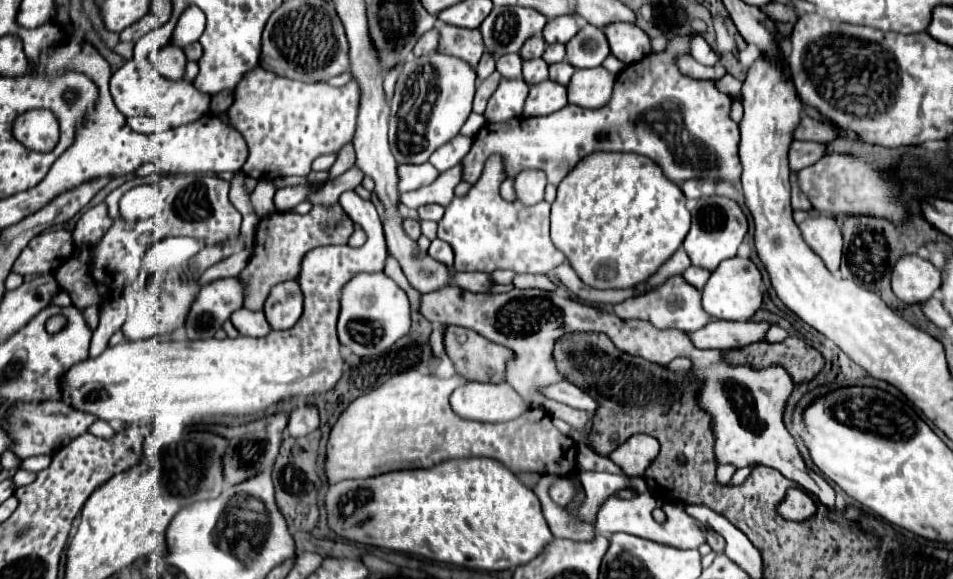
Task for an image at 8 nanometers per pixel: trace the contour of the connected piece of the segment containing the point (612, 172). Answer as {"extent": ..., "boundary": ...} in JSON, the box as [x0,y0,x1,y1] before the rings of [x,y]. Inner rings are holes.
{"extent":[551,152,691,290],"boundary":[[[597,152],[591,154],[589,158],[583,158],[571,172],[567,178],[563,178],[563,182],[557,188],[557,198],[551,206],[551,240],[553,244],[567,256],[571,268],[577,272],[577,276],[591,288],[597,290],[609,290],[609,288],[633,288],[641,282],[645,282],[647,278],[651,278],[671,256],[673,252],[683,244],[687,232],[689,232],[689,224],[691,224],[691,216],[689,210],[685,208],[685,196],[681,194],[681,188],[677,184],[673,184],[671,180],[667,180],[661,172],[661,168],[647,156],[639,156],[639,154],[623,154],[623,152]]]}

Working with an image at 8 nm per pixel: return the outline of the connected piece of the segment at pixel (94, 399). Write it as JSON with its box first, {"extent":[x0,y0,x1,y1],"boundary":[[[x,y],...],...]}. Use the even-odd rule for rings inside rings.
{"extent":[65,190,389,426],"boundary":[[[347,190],[339,196],[339,204],[351,220],[364,229],[367,240],[361,248],[351,246],[321,246],[313,248],[305,254],[301,262],[301,274],[297,278],[305,308],[299,322],[289,330],[271,330],[265,338],[247,338],[237,336],[225,340],[157,340],[153,346],[153,338],[137,340],[137,342],[121,342],[113,348],[107,348],[97,358],[87,358],[79,362],[65,374],[65,392],[69,394],[71,404],[77,410],[91,412],[101,420],[119,418],[127,424],[131,422],[153,422],[155,418],[171,418],[179,420],[181,426],[193,426],[203,422],[203,416],[251,416],[265,412],[267,408],[279,404],[281,400],[291,398],[309,398],[313,394],[323,394],[337,386],[343,374],[343,358],[341,346],[337,340],[337,316],[339,316],[339,300],[341,290],[359,272],[383,272],[385,260],[389,256],[385,246],[383,224],[377,216],[373,202],[363,200],[357,192]]]}

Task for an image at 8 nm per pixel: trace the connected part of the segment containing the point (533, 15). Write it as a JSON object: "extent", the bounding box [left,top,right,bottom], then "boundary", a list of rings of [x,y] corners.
{"extent":[479,6,547,60],"boundary":[[[493,6],[491,14],[481,22],[479,30],[483,36],[485,52],[493,54],[495,60],[519,52],[527,38],[541,34],[547,18],[533,10],[521,6]]]}

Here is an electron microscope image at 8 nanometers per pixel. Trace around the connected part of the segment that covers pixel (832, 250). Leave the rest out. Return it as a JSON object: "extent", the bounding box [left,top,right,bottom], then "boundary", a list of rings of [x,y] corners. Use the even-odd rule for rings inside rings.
{"extent":[793,210,843,272],"boundary":[[[799,210],[793,214],[793,218],[807,246],[825,262],[825,266],[831,272],[839,270],[839,262],[843,254],[841,252],[843,238],[837,220],[815,212],[799,212]]]}

